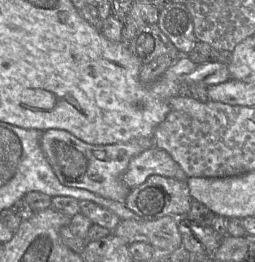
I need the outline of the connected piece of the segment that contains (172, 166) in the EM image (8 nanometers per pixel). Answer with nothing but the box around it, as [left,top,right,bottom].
[123,146,188,189]

